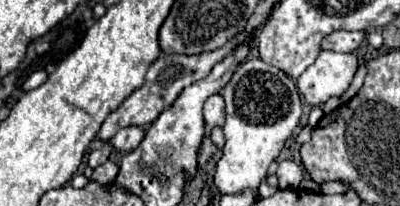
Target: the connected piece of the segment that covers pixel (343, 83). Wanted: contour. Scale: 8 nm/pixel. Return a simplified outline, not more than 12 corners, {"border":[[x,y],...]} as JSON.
{"border":[[321,51],[297,79],[309,105],[347,91],[355,53]]}

